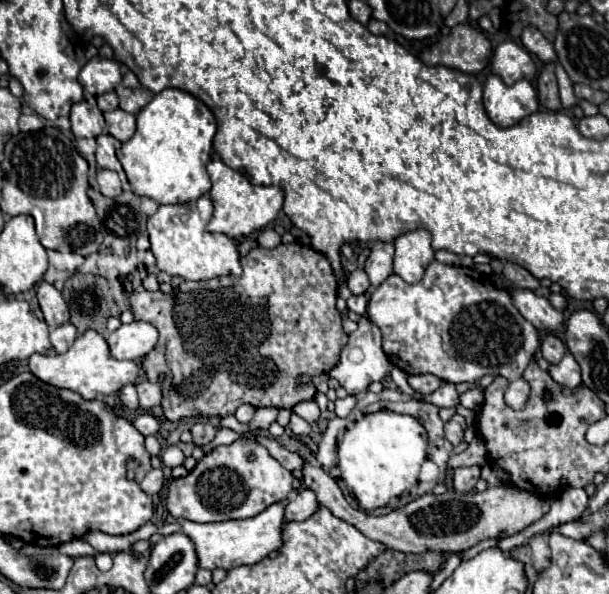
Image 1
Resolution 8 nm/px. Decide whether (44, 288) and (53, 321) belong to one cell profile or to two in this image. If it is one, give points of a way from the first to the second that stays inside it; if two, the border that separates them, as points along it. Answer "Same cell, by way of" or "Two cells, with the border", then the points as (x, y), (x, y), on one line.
Same cell, by way of (51, 320)

